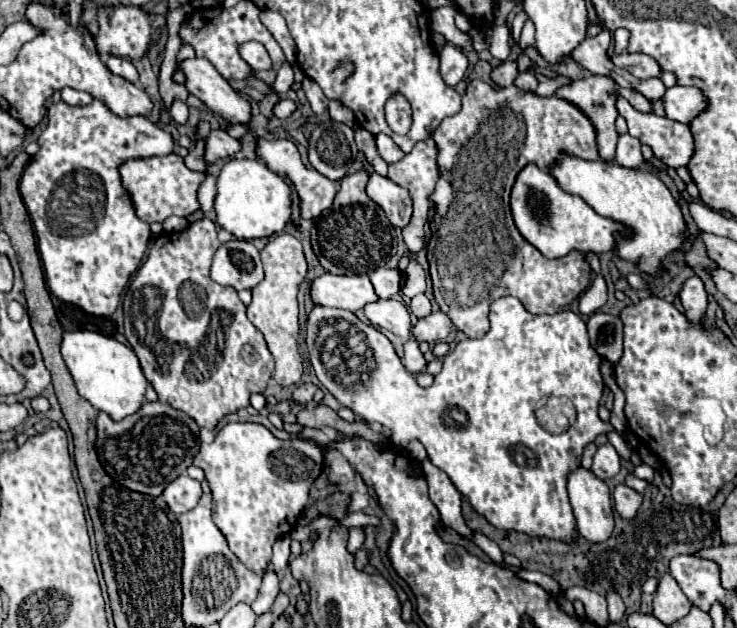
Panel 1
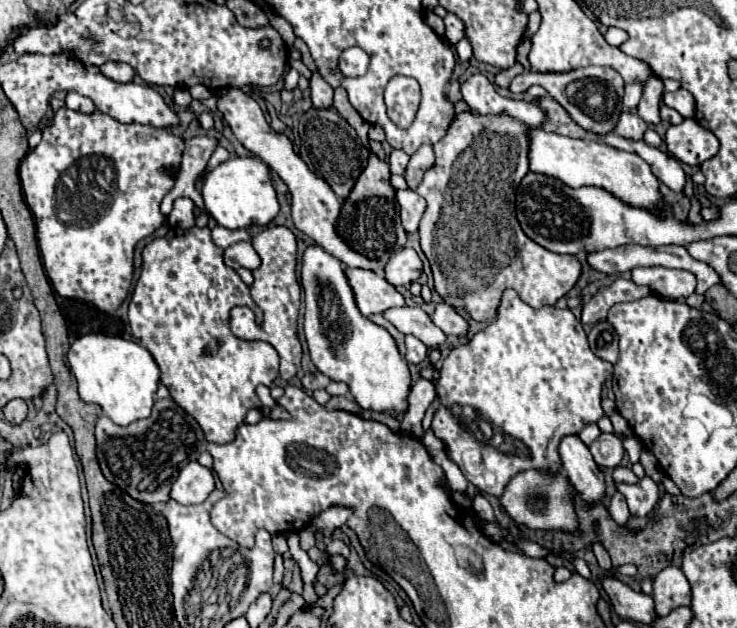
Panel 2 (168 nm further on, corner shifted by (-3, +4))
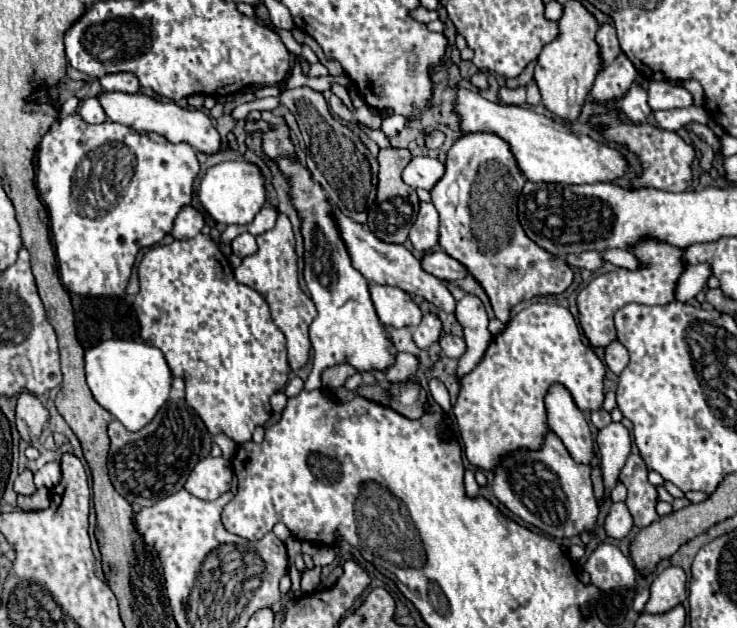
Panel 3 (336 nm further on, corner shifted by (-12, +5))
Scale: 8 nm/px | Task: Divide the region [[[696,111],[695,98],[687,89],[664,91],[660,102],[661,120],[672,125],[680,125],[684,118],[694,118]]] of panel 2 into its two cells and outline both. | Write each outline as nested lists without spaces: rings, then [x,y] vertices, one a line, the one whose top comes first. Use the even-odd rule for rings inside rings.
[[[678,89],[678,91],[664,91],[662,94],[662,103],[670,109],[678,111],[684,118],[694,118],[696,111],[695,98],[687,89]]]
[[[660,102],[660,115],[661,120],[667,121],[667,123],[670,123],[672,125],[680,125],[681,122],[684,121],[684,117],[681,116],[681,114],[678,111],[674,111],[674,109],[670,109],[670,107],[667,107],[665,104]]]

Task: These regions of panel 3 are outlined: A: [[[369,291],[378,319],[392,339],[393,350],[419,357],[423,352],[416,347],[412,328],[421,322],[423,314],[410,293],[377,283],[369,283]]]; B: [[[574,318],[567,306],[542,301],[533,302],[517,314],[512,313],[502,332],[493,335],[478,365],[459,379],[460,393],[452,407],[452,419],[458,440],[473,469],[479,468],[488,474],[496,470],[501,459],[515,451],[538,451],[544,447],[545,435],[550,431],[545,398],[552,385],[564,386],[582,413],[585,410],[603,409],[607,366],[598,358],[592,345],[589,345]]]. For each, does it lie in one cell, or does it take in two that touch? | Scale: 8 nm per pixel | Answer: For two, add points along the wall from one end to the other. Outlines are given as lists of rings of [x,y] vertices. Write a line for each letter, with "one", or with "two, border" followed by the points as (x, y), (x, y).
A: two, border (385, 325), (389, 324), (396, 327), (407, 325), (411, 328)
B: one

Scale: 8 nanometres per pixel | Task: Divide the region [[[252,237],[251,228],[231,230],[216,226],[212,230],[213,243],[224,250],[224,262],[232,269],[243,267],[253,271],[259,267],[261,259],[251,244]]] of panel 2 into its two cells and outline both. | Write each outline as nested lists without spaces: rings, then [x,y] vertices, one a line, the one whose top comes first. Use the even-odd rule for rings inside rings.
[[[216,226],[212,230],[212,239],[215,246],[221,247],[223,250],[226,247],[230,247],[233,243],[239,241],[250,241],[253,235],[251,234],[251,228],[241,229],[226,229],[226,227]]]
[[[239,241],[224,249],[224,262],[229,268],[243,267],[253,271],[261,263],[261,259],[250,241]]]

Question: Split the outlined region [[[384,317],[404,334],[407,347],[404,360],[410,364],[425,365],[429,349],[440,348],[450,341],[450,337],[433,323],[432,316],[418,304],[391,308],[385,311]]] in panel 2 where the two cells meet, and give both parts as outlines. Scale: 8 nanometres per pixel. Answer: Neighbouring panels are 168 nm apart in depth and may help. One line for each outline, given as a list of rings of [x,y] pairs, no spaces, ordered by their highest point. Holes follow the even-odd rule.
[[[418,304],[408,307],[395,307],[384,313],[385,319],[392,323],[401,334],[414,335],[428,349],[440,348],[449,343],[450,337],[443,333]]]
[[[404,335],[405,336],[405,347],[407,351],[404,356],[404,360],[408,363],[425,365],[428,361],[428,347],[423,344],[423,342],[414,335]]]

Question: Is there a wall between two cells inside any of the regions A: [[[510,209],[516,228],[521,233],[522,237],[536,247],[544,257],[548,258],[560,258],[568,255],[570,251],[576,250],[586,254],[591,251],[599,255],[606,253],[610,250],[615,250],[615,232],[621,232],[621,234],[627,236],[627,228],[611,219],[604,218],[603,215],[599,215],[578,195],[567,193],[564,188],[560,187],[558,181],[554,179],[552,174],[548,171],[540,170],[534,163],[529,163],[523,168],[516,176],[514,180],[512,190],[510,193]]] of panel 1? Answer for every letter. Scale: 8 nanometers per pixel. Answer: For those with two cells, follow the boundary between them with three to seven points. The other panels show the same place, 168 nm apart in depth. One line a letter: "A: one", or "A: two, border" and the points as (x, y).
A: one

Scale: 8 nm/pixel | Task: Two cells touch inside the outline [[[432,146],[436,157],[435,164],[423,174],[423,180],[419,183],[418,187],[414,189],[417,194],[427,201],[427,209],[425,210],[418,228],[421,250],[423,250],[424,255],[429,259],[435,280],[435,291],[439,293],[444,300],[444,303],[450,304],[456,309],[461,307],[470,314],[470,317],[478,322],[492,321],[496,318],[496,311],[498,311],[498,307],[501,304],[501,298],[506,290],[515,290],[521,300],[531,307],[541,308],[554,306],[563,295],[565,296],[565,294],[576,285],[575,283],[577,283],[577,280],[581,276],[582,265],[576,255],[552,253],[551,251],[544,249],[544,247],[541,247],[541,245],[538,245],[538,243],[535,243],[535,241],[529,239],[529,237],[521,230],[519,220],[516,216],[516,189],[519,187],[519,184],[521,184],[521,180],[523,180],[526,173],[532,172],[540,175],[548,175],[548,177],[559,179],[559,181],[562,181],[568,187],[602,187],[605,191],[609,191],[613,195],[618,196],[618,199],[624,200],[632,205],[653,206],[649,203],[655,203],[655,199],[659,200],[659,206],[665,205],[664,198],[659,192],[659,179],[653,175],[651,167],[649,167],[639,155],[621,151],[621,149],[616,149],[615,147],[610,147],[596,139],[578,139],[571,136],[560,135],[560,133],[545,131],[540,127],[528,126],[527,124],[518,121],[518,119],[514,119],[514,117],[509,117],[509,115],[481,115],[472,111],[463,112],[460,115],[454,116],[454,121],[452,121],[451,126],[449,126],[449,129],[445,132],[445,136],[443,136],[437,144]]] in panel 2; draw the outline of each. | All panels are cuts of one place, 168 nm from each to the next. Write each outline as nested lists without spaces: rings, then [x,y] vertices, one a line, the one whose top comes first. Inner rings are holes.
[[[472,111],[463,112],[460,115],[454,116],[451,126],[445,132],[445,136],[433,146],[435,152],[435,164],[423,174],[423,180],[419,183],[414,191],[427,201],[427,209],[420,221],[418,233],[420,235],[420,246],[424,255],[429,259],[431,264],[432,274],[434,277],[434,288],[437,293],[444,300],[444,303],[452,305],[453,308],[462,308],[466,310],[470,317],[475,321],[492,321],[496,318],[496,311],[501,304],[501,298],[504,291],[515,290],[517,295],[527,305],[534,308],[541,308],[546,306],[554,306],[556,302],[565,296],[570,289],[577,283],[581,276],[582,265],[576,255],[552,253],[535,241],[532,241],[521,230],[519,220],[516,216],[516,189],[521,184],[521,180],[529,172],[528,163],[528,139],[527,130],[530,128],[527,124],[509,117],[509,115],[481,115]]]
[[[533,126],[527,130],[527,139],[529,172],[559,179],[568,187],[602,187],[632,205],[653,206],[649,203],[655,203],[655,199],[659,200],[659,206],[665,205],[659,192],[659,179],[635,153],[621,151],[596,139],[578,139]]]

